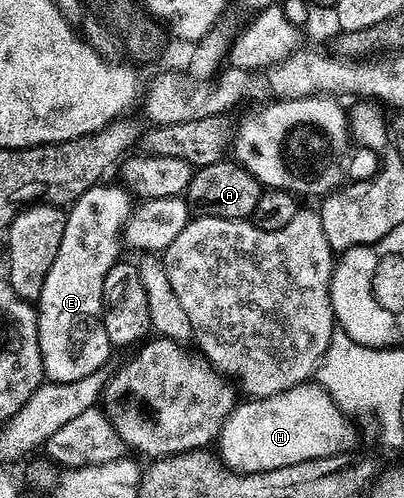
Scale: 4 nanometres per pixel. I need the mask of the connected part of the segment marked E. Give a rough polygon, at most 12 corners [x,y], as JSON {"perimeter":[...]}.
{"perimeter":[[96,184],[72,202],[36,321],[51,382],[114,352],[104,279],[134,202]]}

